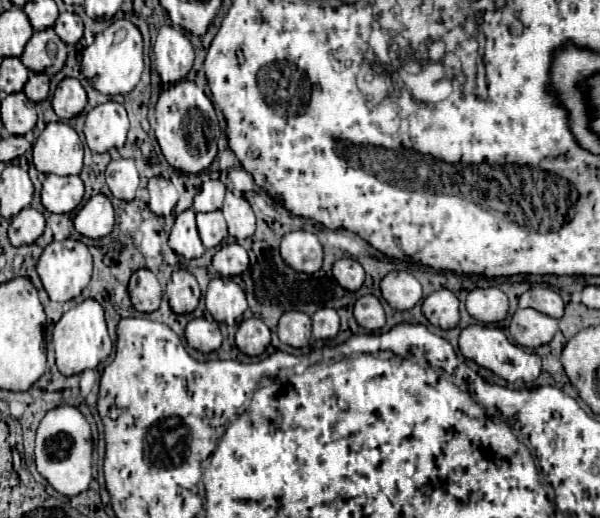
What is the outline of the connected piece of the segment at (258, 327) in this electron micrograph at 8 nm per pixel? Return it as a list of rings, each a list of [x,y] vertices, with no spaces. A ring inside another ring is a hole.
[[[251,317],[239,325],[235,341],[243,353],[261,355],[271,341],[271,333],[269,333],[269,327],[261,319]]]

